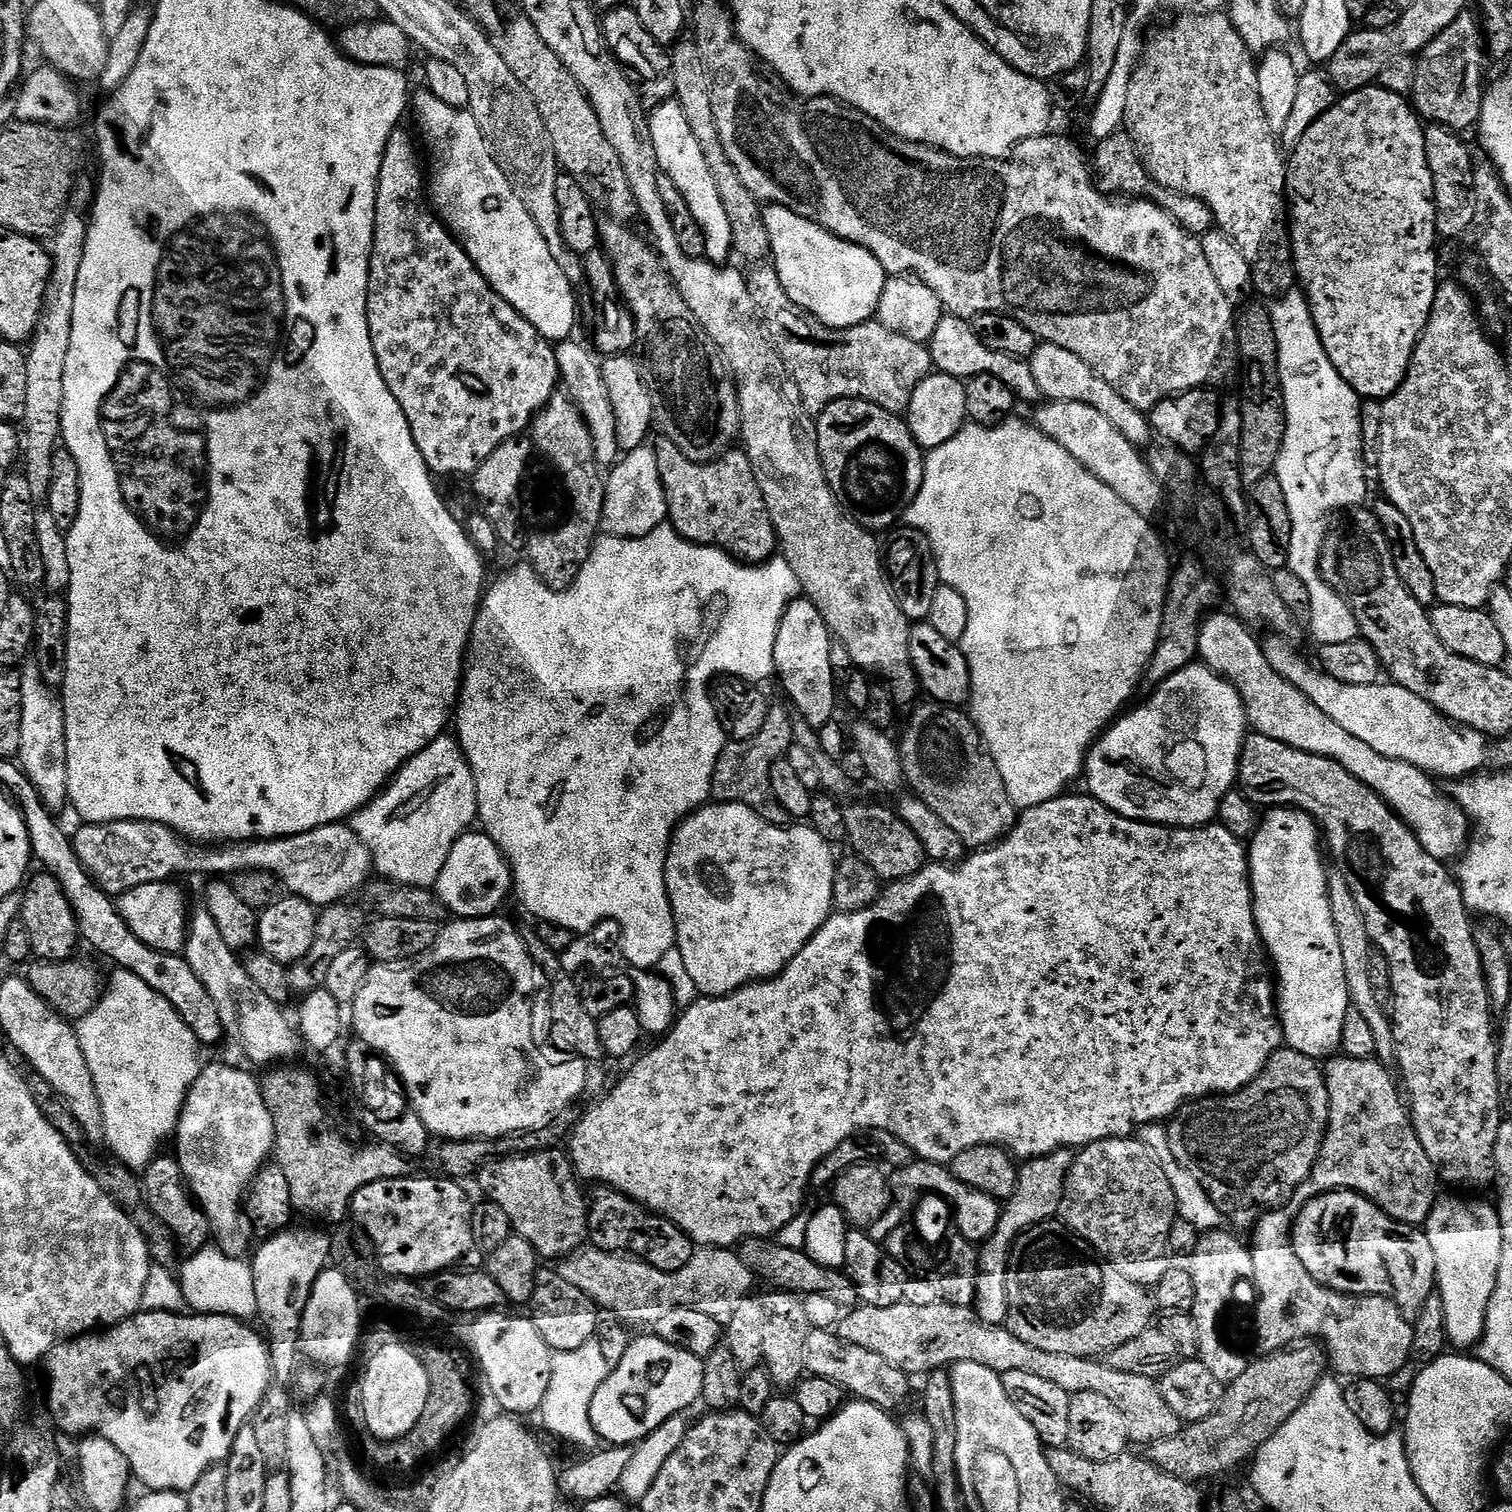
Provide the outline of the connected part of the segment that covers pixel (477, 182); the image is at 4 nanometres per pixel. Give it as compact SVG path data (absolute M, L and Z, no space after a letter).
M427 90L413 95L410 100L411 115L416 115L416 124L420 127L420 136L428 147L429 160L426 160L426 196L430 201L439 221L456 237L464 247L464 253L472 259L474 266L486 278L486 282L503 300L510 302L538 334L542 334L549 342L563 342L573 335L576 328L576 296L574 285L562 274L558 262L550 254L550 246L546 246L546 238L534 226L534 218L518 202L510 182L506 182L506 174L494 162L492 152L488 149L486 138L472 117L468 108L455 109Z

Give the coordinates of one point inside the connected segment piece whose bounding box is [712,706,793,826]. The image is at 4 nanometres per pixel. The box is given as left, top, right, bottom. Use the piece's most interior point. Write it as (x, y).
(742, 772)

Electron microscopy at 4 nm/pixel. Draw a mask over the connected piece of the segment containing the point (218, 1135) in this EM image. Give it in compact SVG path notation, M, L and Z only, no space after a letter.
M212 1064L201 1067L200 1077L188 1092L180 1120L176 1123L174 1155L184 1175L184 1183L192 1193L200 1209L206 1214L208 1227L220 1241L218 1247L228 1256L243 1257L248 1248L249 1225L242 1211L242 1201L252 1182L269 1163L276 1147L276 1123L266 1106L266 1098L260 1089L260 1080L240 1068L228 1064Z

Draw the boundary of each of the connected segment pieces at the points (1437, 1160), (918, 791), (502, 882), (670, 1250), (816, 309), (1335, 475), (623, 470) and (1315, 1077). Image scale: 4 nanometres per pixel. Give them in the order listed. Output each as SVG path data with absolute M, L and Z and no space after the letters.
M1252 730L1249 731L1248 735L1244 737L1244 745L1240 751L1240 765L1238 766L1238 784L1241 789L1243 789L1243 794L1245 798L1252 802L1252 804L1259 806L1261 809L1267 810L1269 808L1299 808L1300 811L1308 813L1317 824L1320 825L1323 829L1322 836L1326 841L1327 851L1330 853L1332 851L1332 856L1336 859L1335 867L1343 874L1346 878L1346 882L1350 882L1350 890L1354 893L1354 899L1358 901L1358 906L1362 909L1362 918L1366 918L1366 930L1370 934L1373 945L1378 949L1379 955L1380 952L1384 955L1384 960L1388 963L1388 976L1392 979L1392 1008L1390 1004L1390 1019L1392 1021L1392 1033L1394 1034L1394 1042L1396 1043L1396 1058L1394 1061L1395 1067L1400 1067L1400 1076L1399 1079L1402 1081L1403 1091L1406 1093L1407 1103L1410 1105L1410 1115L1412 1117L1412 1125L1414 1130L1418 1134L1418 1142L1422 1142L1422 1150L1426 1150L1426 1154L1430 1158L1430 1162L1436 1167L1437 1177L1441 1181L1444 1180L1448 1184L1457 1184L1460 1188L1484 1188L1493 1183L1496 1179L1496 1143L1498 1142L1498 1130L1502 1123L1502 1117L1500 1117L1500 1112L1502 1113L1502 1105L1500 1103L1500 1082L1496 1079L1496 1049L1498 1047L1497 1041L1494 1039L1494 1020L1492 1024L1492 1018L1494 1018L1494 1011L1492 1008L1491 1002L1488 1000L1487 986L1484 980L1483 966L1482 962L1479 960L1478 948L1476 947L1474 941L1472 941L1472 929L1474 927L1473 921L1468 921L1468 916L1470 917L1470 910L1466 905L1464 905L1464 895L1460 893L1459 883L1454 879L1453 873L1452 876L1447 872L1445 865L1441 861L1435 860L1430 854L1426 854L1426 850L1422 846L1422 842L1418 842L1418 838L1414 835L1409 829L1407 824L1404 823L1404 819L1399 816L1393 808L1391 808L1384 799L1378 794L1374 794L1374 790L1370 790L1362 782L1358 782L1358 778L1354 778L1354 774L1350 774L1350 770L1346 770L1346 766L1338 766L1338 762L1334 762L1330 758L1325 756L1319 756L1318 754L1310 754L1306 750L1298 750L1294 746L1286 746L1286 742L1278 742L1274 738L1266 738L1266 734Z
M917 703L911 709L912 717L904 733L898 736L907 787L912 787L909 789L916 797L962 838L965 849L987 848L1011 832L1018 809L1010 802L1006 782L1002 782L1002 774L998 774L998 766L985 748L971 715L956 706L927 703Z
M473 831L471 836L472 852L465 854L464 864L449 863L438 881L438 895L444 907L453 917L465 920L477 920L480 916L499 913L500 903L510 896L514 888L508 859L500 853L498 846L483 831Z
M600 1186L588 1204L588 1235L591 1243L604 1252L623 1252L645 1260L663 1272L682 1270L690 1262L694 1245L690 1237L665 1216L658 1216L613 1188Z
M777 204L767 205L763 217L769 235L771 263L782 282L782 290L790 294L801 312L821 320L827 328L858 326L879 313L884 283L890 277L870 250L846 242Z
M1294 287L1283 296L1275 301L1276 305L1271 305L1270 311L1272 321L1274 322L1274 338L1278 338L1278 374L1280 375L1280 385L1282 386L1282 443L1279 452L1275 453L1276 468L1274 475L1278 478L1278 482L1282 482L1282 494L1286 494L1286 510L1290 510L1290 522L1292 523L1292 537L1290 538L1290 550L1288 551L1288 567L1289 573L1293 572L1298 579L1304 583L1304 592L1308 595L1308 608L1312 611L1312 620L1316 623L1316 641L1317 645L1333 644L1334 642L1350 642L1357 639L1358 629L1356 619L1350 610L1350 606L1346 606L1346 602L1340 597L1339 592L1335 592L1329 584L1325 584L1320 577L1320 551L1324 545L1324 533L1326 531L1327 521L1333 514L1343 513L1345 510L1351 510L1365 503L1364 499L1368 496L1368 480L1364 477L1364 428L1360 425L1360 404L1362 405L1361 397L1356 395L1356 391L1351 388L1342 378L1342 374L1338 374L1338 370L1334 370L1334 362L1330 362L1330 358L1326 354L1326 350L1322 346L1322 338L1318 334L1318 330L1314 326L1314 318L1312 311L1308 305L1308 298L1304 295L1299 287Z
M651 447L636 448L632 452L621 455L618 463L607 473L604 486L604 505L602 506L601 529L610 536L645 536L661 527L668 520L668 503L658 474L658 460Z
M1281 1046L1266 1062L1266 1066L1260 1071L1258 1078L1254 1078L1254 1082L1250 1082L1242 1090L1230 1092L1226 1096L1205 1096L1202 1100L1188 1101L1188 1103L1180 1107L1180 1111L1171 1120L1167 1121L1166 1129L1170 1142L1170 1151L1174 1154L1174 1158L1178 1160L1189 1174L1197 1179L1198 1184L1202 1186L1202 1190L1209 1196L1210 1201L1214 1202L1214 1206L1225 1217L1230 1218L1230 1216L1233 1216L1236 1220L1250 1219L1249 1221L1251 1221L1261 1210L1282 1208L1291 1200L1292 1195L1296 1192L1296 1188L1307 1178L1309 1173L1312 1172L1312 1167L1316 1165L1316 1159L1324 1141L1324 1132L1328 1129L1329 1118L1330 1094L1326 1090L1323 1067L1306 1054L1298 1054L1298 1050Z

